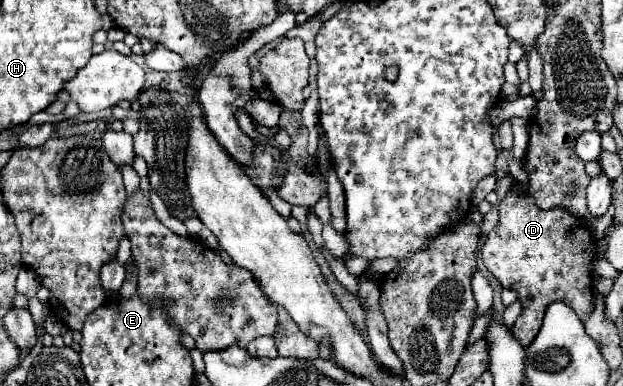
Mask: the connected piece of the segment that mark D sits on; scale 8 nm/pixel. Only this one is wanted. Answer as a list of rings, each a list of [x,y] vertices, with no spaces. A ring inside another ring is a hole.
[[[513,182],[505,200],[501,202],[499,218],[499,224],[485,238],[481,258],[503,288],[511,288],[519,294],[523,312],[513,324],[515,338],[527,348],[541,328],[547,306],[557,300],[571,306],[579,320],[585,322],[593,312],[589,266],[595,260],[595,246],[591,242],[589,226],[563,208],[539,210],[531,196],[523,196],[517,190],[517,182]],[[577,232],[587,232],[587,238],[583,238],[579,244],[575,240]]]

